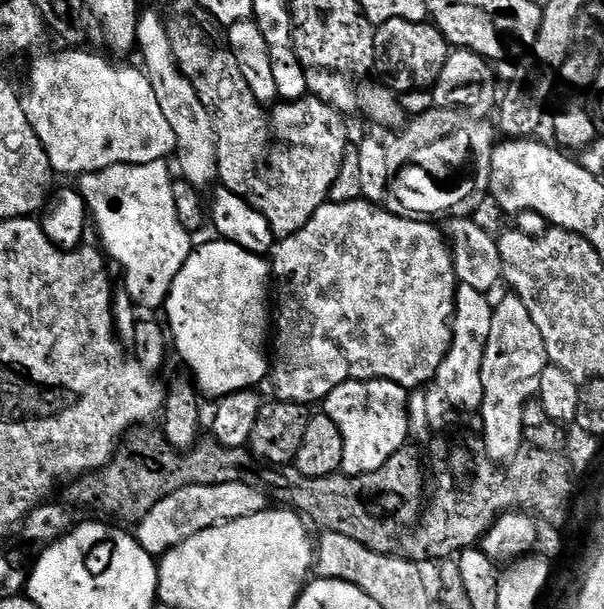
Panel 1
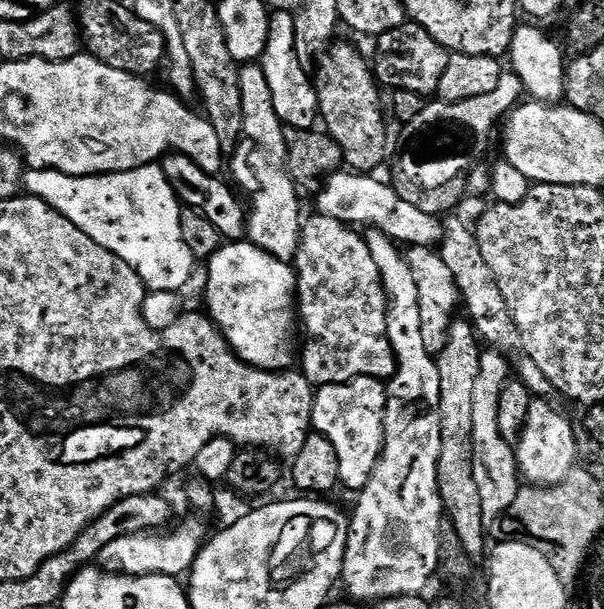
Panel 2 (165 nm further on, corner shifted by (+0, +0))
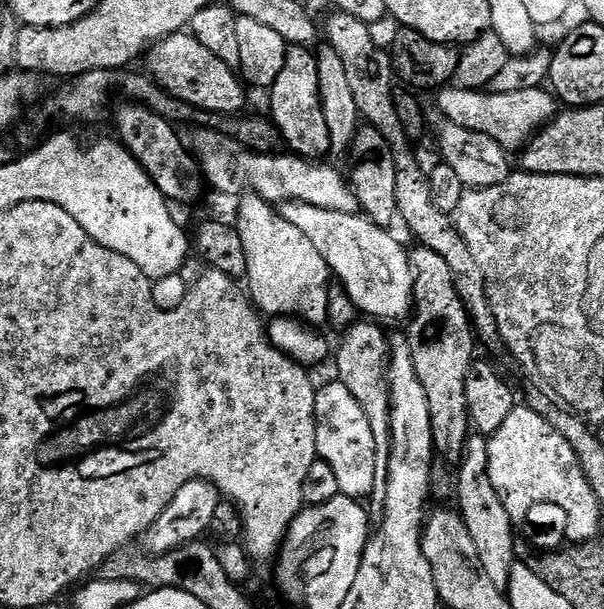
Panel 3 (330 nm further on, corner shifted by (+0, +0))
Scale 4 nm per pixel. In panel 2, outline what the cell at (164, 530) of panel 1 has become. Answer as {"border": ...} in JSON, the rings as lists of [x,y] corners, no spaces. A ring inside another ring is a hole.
{"border":[[[200,518],[194,519],[196,520],[182,521],[173,532],[149,530],[133,536],[123,536],[114,542],[110,542],[110,546],[106,546],[100,551],[99,567],[106,572],[123,573],[125,576],[135,577],[174,576],[180,578],[191,573],[196,555],[206,543],[203,524],[205,521]]]}

